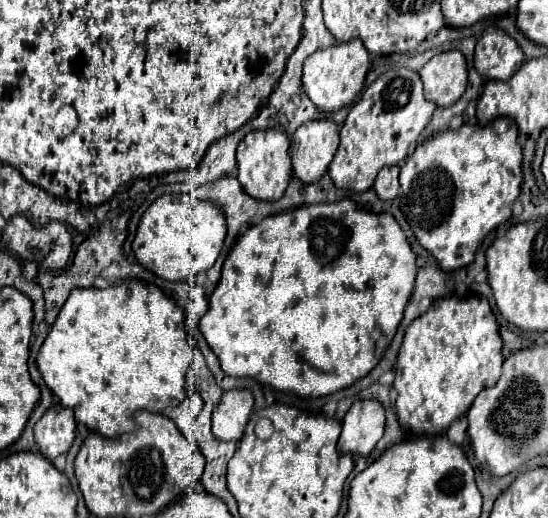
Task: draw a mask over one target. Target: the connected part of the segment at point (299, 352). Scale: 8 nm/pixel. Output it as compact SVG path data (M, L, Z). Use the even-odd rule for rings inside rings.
M352 200L300 206L264 218L238 238L200 330L228 376L254 378L304 398L328 396L352 386L382 360L412 296L416 270L416 254L390 214L360 210ZM300 358L312 370L300 370Z

